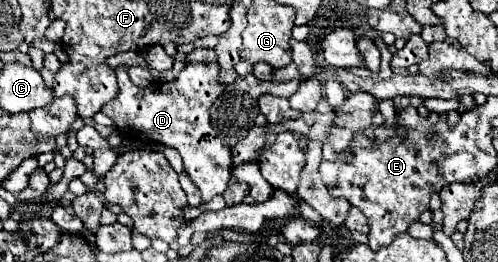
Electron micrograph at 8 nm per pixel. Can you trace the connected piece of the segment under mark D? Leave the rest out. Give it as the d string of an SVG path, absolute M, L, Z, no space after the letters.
M189 62L171 84L153 82L145 88L135 86L131 82L127 70L129 70L129 66L115 68L117 82L119 82L119 94L109 104L105 104L101 108L101 112L107 114L117 124L117 130L121 136L143 140L143 142L157 142L157 144L165 144L165 146L179 150L179 154L183 156L183 162L185 162L185 172L193 184L201 190L203 202L211 200L215 194L223 194L229 184L229 178L231 178L231 158L233 156L231 156L231 148L217 136L217 132L211 128L211 122L209 122L209 108L211 108L213 100L225 90L225 84L221 84L217 80L219 64L217 62Z

